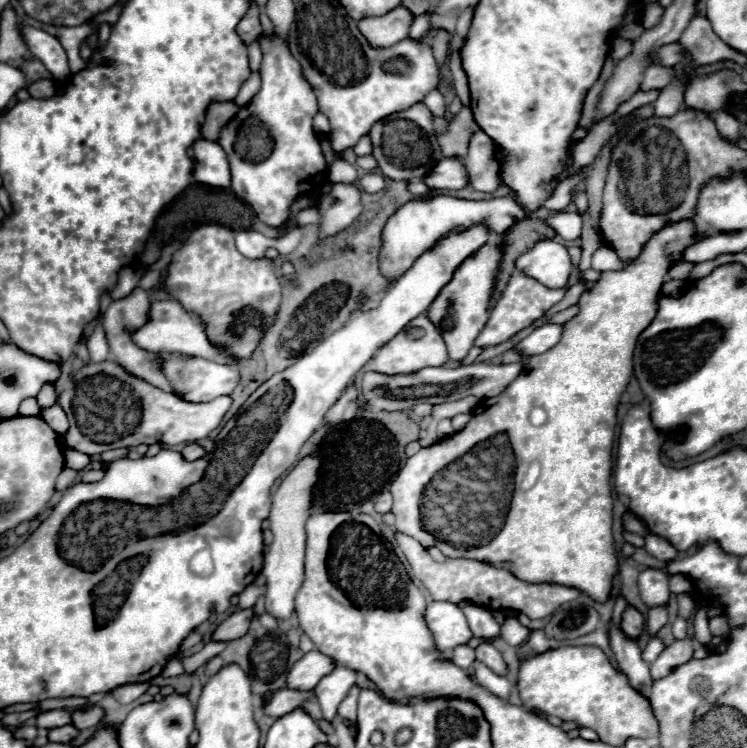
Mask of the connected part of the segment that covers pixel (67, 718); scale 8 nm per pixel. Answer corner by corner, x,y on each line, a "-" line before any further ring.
50,710
50,712
42,712
36,718
36,726
38,728
58,728
58,726
66,726
72,724
72,714
68,710

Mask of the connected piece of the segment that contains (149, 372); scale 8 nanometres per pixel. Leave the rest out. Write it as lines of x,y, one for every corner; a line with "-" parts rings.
136,288
136,292
132,292
132,296
128,296
128,300
114,300
110,304
110,308
106,310
104,314
104,320
102,320
102,326
104,326
104,332
106,332
106,338
108,338
108,344
110,344
110,350
116,358
116,362
132,376
136,378
142,378
144,382
164,390
164,392
172,392
172,386
166,378
166,374
162,372
162,364
164,364
164,354
152,354
140,346
136,346
136,342
132,340
132,334
142,328
148,320
150,320
150,300
148,300
148,294
146,290
142,288

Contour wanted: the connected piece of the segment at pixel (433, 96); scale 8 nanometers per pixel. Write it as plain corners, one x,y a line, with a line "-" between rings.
432,90
426,98
424,98
424,104
432,110
434,116
444,116
446,114
446,104
444,104
444,98
440,94
440,90

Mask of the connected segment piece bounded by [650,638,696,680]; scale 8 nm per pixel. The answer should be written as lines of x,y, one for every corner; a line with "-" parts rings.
684,638
684,640
674,640
668,648
664,648
664,652
652,662
650,666
650,672
652,672
652,678
658,680
658,678
664,678
668,676
674,668
678,668
680,664
686,664
692,654
694,654
694,648
696,648
696,642
692,638

